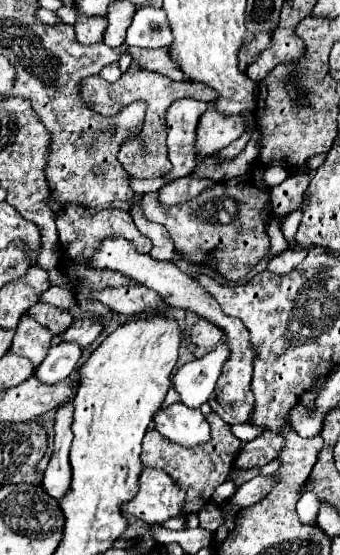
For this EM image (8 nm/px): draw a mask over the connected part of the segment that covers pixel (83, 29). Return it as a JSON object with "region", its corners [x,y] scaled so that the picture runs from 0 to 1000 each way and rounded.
{"region":[[[232,29],[232,36],[221,40],[221,65],[238,79],[279,79],[303,72],[303,58],[309,58],[309,43],[315,36],[303,29],[262,29],[244,36],[244,29]]]}

